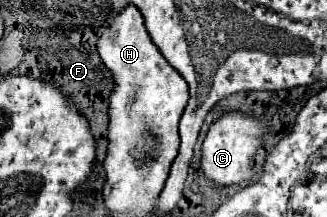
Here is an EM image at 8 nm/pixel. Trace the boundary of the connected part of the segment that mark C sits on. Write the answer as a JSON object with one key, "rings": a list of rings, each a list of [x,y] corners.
{"rings":[[[224,114],[208,130],[202,144],[202,170],[208,180],[218,186],[248,184],[254,180],[252,164],[256,162],[256,152],[260,148],[260,138],[266,134],[266,124],[252,118],[250,114]]]}

